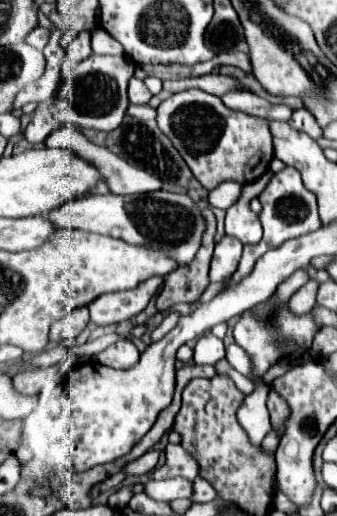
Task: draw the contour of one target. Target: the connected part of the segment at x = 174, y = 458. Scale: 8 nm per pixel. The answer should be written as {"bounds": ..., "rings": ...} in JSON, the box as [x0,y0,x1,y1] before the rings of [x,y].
{"bounds":[151,445,199,481],"rings":[[[167,445],[165,449],[165,465],[155,469],[151,473],[151,479],[163,479],[163,477],[171,477],[171,475],[183,475],[189,477],[191,481],[195,477],[199,477],[199,463],[197,459],[185,451],[181,445]]]}

